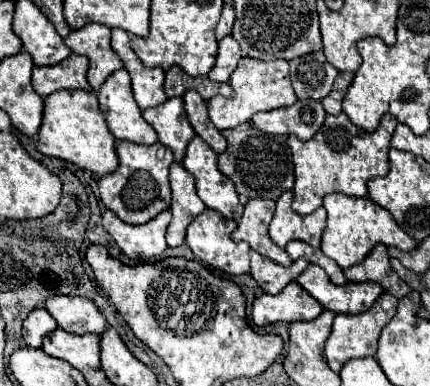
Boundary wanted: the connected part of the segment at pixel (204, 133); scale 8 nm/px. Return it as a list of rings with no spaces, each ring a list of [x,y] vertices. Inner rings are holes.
[[[187,91],[183,95],[185,101],[185,111],[187,117],[195,129],[195,133],[209,143],[209,147],[215,153],[223,153],[227,149],[227,139],[221,135],[221,131],[211,123],[209,115],[207,115],[207,103],[201,99],[201,95],[197,95],[195,91]]]

